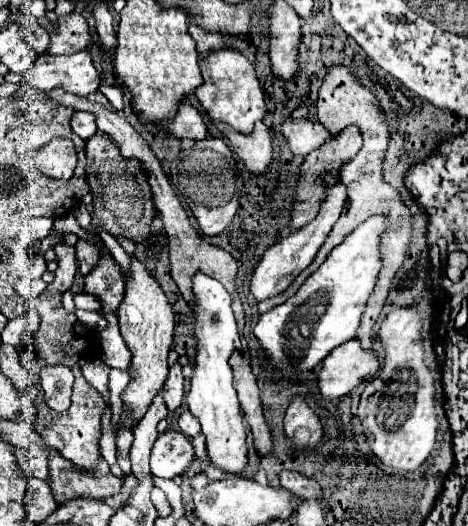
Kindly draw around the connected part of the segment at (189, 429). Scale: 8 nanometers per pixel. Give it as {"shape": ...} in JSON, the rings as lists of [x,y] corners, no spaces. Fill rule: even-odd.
{"shape":[[[184,411],[184,413],[180,415],[178,425],[180,425],[182,433],[184,433],[184,435],[190,435],[190,437],[196,437],[196,435],[202,431],[202,429],[200,429],[198,419],[196,419],[196,417],[194,417],[190,411]]]}

